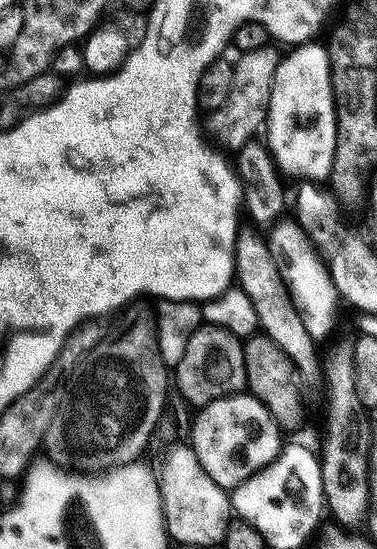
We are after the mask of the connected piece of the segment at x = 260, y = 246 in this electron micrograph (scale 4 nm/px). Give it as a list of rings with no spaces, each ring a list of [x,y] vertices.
[[[243,229],[238,235],[234,249],[234,273],[237,285],[252,300],[254,317],[261,333],[273,340],[279,349],[290,359],[293,369],[299,375],[319,373],[318,354],[314,351],[316,340],[308,336],[308,328],[304,328],[304,320],[300,320],[300,312],[294,307],[292,296],[284,284],[282,274],[277,270],[276,260],[270,252],[269,245],[258,236],[259,231]]]

